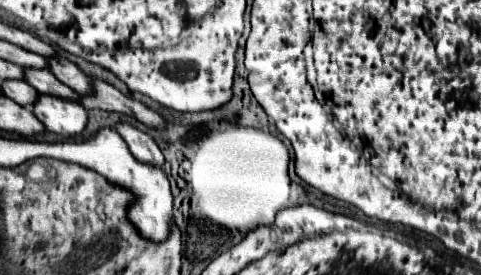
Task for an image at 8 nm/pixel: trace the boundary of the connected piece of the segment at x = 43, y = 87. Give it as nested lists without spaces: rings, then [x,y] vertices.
[[[26,70],[26,82],[32,84],[40,94],[50,94],[56,98],[64,98],[64,100],[72,100],[80,104],[80,96],[70,90],[70,86],[58,82],[58,78],[54,78],[54,74],[48,74],[48,70]]]

